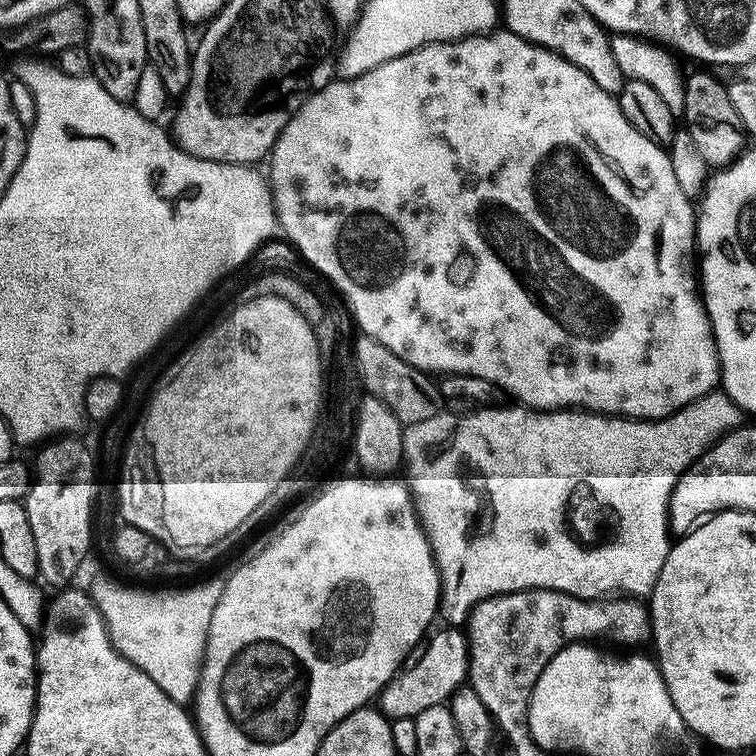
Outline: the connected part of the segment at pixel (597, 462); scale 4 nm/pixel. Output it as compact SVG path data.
M713 390L702 394L702 398L698 398L694 402L690 402L686 406L682 406L682 410L678 410L673 416L667 416L661 420L633 420L622 416L606 416L597 414L587 410L533 410L527 406L515 406L516 408L504 408L505 406L480 406L475 410L469 410L464 415L442 410L434 418L426 418L426 422L414 422L407 425L403 429L404 433L404 450L403 450L403 467L408 467L408 477L406 483L408 491L412 493L412 502L416 506L416 516L420 519L420 524L424 527L424 533L428 539L428 544L432 547L432 557L436 560L436 569L440 575L440 607L439 615L444 615L443 623L448 626L460 626L467 621L469 612L480 601L490 596L499 596L501 592L521 592L527 588L550 588L565 592L571 596L580 596L583 600L591 600L593 598L602 598L607 594L629 594L631 597L648 598L651 597L652 587L658 582L658 574L662 574L662 562L666 562L666 554L670 547L670 529L668 526L668 503L670 502L670 494L674 490L674 486L680 480L683 472L687 472L699 461L703 452L707 452L716 441L727 436L728 433L736 431L741 427L742 409L728 396L723 390Z

